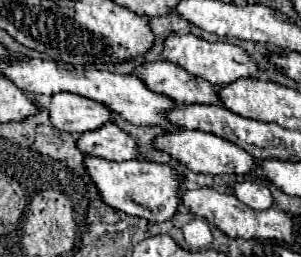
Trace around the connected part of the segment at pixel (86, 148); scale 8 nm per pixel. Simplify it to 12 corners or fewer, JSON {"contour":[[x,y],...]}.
{"contour":[[112,122],[82,132],[82,154],[114,162],[138,156],[134,140]]}

